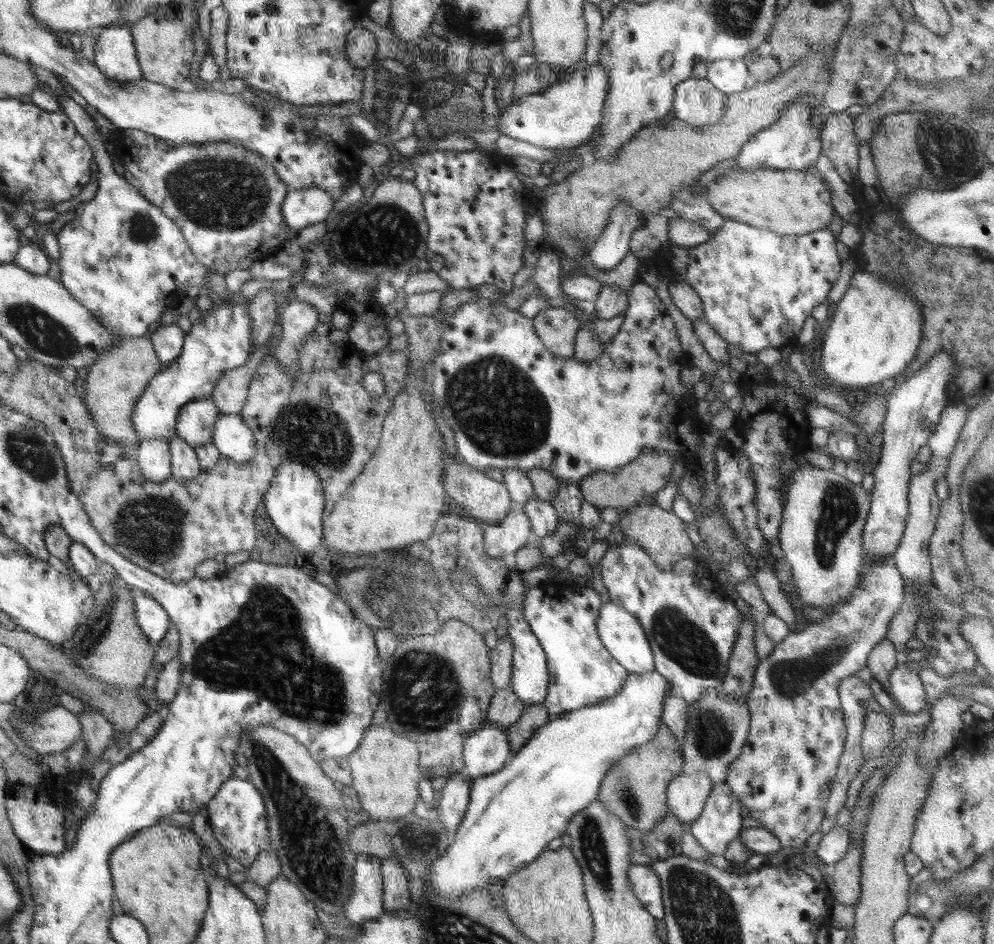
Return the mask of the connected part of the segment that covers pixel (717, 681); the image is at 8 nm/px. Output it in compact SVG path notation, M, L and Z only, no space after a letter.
M628 542L620 548L608 548L598 564L610 602L638 618L654 655L655 670L670 681L676 698L681 698L688 705L695 704L708 690L720 688L738 636L738 626L742 622L741 612L736 609L734 600L726 593L726 588L714 576L712 569L698 556L684 557L672 568L660 569L648 554L638 552L636 547Z

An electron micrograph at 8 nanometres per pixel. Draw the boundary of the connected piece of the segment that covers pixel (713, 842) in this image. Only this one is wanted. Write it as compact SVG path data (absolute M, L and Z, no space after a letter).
M724 782L713 786L700 816L690 823L690 832L712 855L723 855L743 829L741 802Z

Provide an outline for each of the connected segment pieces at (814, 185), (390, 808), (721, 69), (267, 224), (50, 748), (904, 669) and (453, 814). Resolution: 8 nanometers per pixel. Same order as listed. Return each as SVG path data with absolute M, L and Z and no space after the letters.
M750 168L720 174L716 186L706 188L706 199L724 217L780 235L804 235L826 229L834 218L830 186L816 170Z
M385 725L375 726L365 733L360 747L345 759L351 776L352 788L357 792L361 809L369 814L372 821L392 821L406 817L413 812L418 802L418 786L422 777L419 771L419 751L416 744L396 734Z
M718 59L707 64L707 67L705 78L727 95L742 92L751 82L746 61L743 59Z
M124 129L124 179L135 185L144 197L170 218L184 236L196 261L206 270L226 275L230 271L247 270L254 262L271 260L278 252L292 249L299 234L289 228L282 214L282 202L288 185L278 177L276 169L260 153L228 141L174 144L153 134Z
M56 704L36 719L9 719L23 741L41 756L60 753L81 740L82 726L79 718Z
M897 664L885 685L890 698L902 713L917 714L928 706L920 676L906 664Z
M463 772L450 776L442 790L442 799L439 801L439 816L447 831L445 841L454 836L460 822L464 818L468 804L472 798L472 783L464 782Z

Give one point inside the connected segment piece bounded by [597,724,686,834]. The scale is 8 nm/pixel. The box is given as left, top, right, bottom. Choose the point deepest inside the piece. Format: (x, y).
(635, 788)

